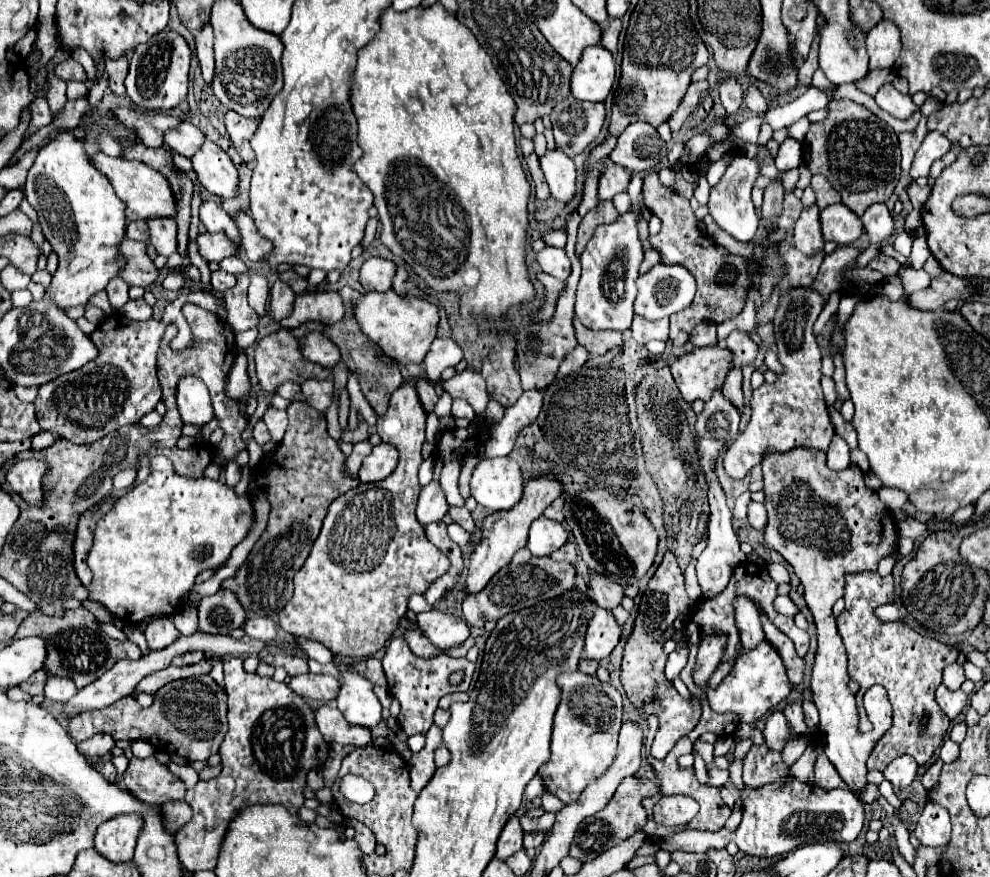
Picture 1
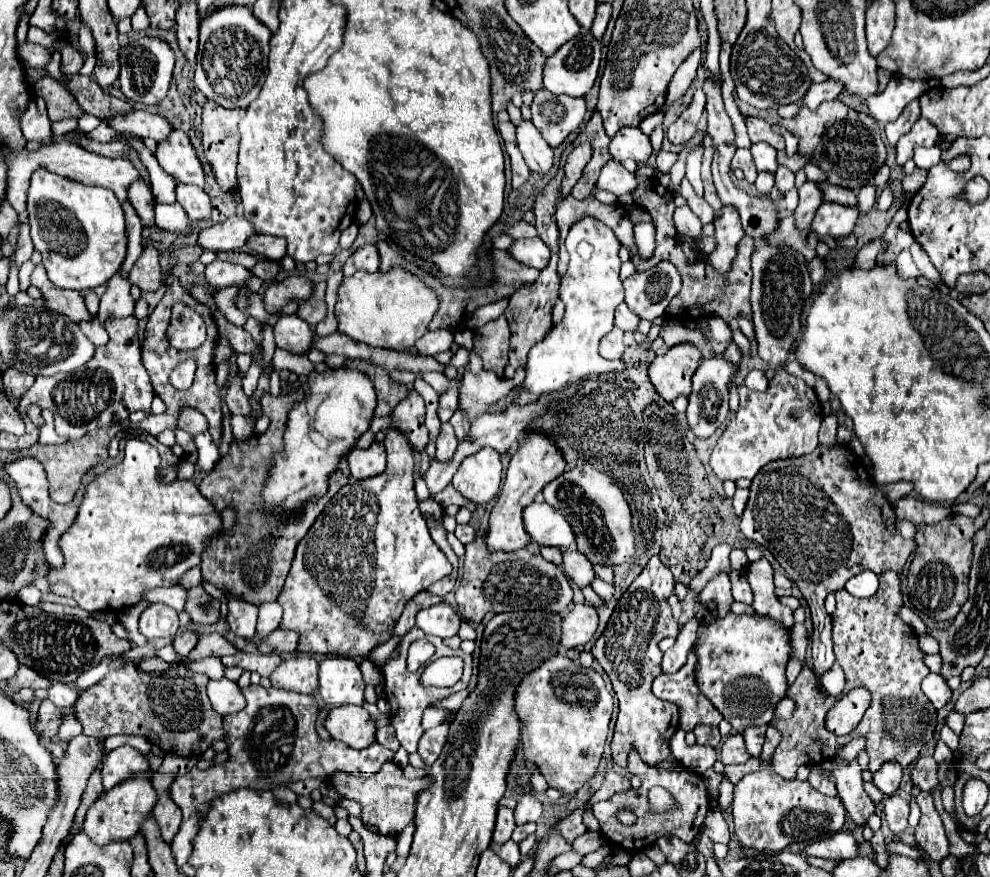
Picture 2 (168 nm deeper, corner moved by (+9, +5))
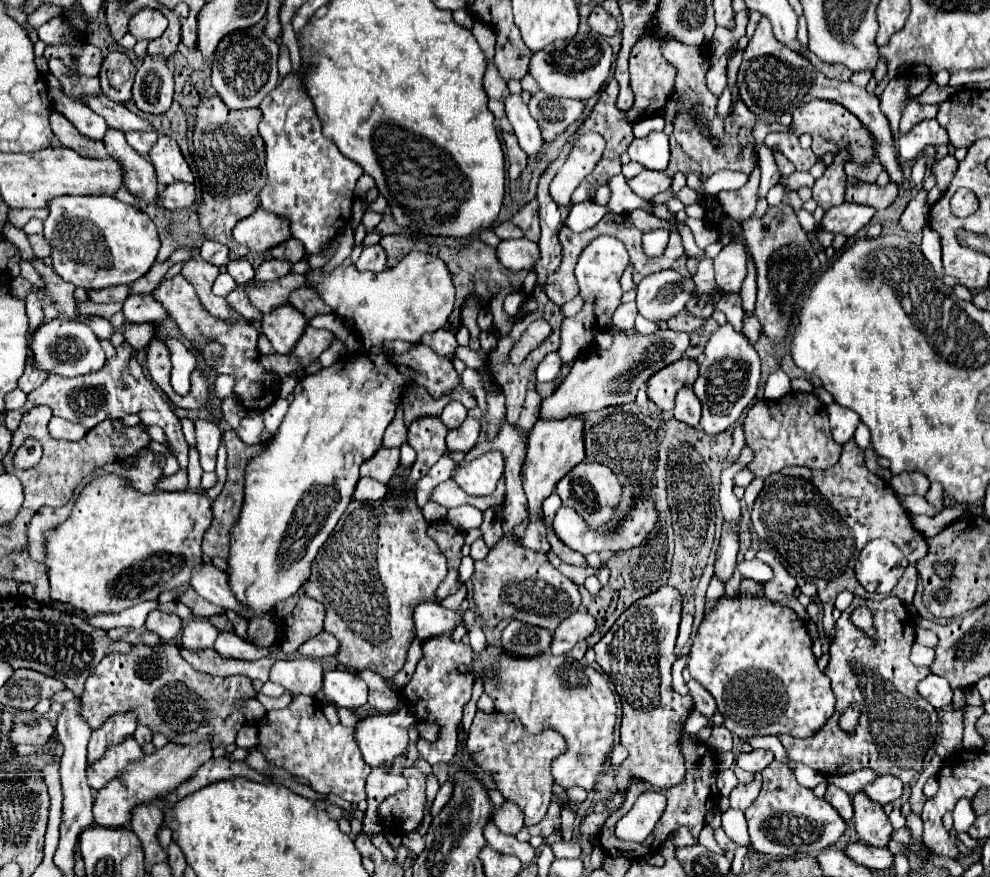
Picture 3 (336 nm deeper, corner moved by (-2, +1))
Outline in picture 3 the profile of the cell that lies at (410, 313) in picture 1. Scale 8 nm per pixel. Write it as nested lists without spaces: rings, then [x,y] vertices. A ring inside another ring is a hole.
[[[410,252],[398,266],[380,274],[338,266],[328,276],[314,270],[306,278],[308,286],[316,286],[320,298],[360,336],[368,354],[380,354],[388,340],[418,344],[424,334],[440,330],[454,308],[454,284],[446,264],[424,252]]]

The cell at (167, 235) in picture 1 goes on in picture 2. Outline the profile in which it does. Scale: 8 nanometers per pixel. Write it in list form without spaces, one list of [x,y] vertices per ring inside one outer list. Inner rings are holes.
[[[139,176],[135,182],[129,184],[129,202],[133,204],[133,208],[137,210],[141,222],[143,222],[145,226],[155,224],[155,214],[153,214],[155,200],[153,200],[151,188],[149,188],[149,184],[145,182],[145,178]]]

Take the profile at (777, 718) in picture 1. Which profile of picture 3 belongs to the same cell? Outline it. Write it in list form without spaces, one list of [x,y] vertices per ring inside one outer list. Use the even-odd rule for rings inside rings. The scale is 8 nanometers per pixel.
[[[752,750],[748,754],[740,754],[736,764],[746,772],[762,772],[770,762],[774,760],[774,754],[770,750]]]

